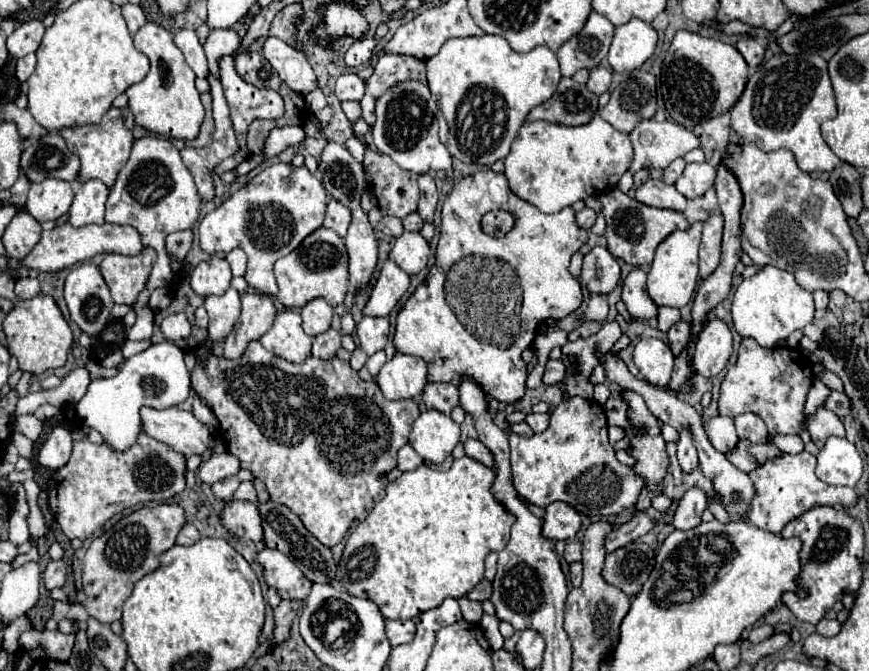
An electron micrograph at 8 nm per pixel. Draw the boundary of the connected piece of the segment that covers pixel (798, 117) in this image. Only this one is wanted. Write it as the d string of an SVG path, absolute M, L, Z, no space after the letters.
M779 55L761 63L759 69L749 77L745 91L737 105L731 109L731 127L743 141L755 143L763 151L789 149L795 153L799 169L807 173L823 173L833 171L841 165L841 159L829 149L825 139L821 137L821 123L825 119L833 119L837 115L833 87L827 75L827 61L819 55Z

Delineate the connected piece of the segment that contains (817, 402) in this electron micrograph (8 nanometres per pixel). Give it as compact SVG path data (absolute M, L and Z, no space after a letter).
M815 379L815 383L811 385L811 391L807 395L807 401L805 401L805 411L803 411L805 413L805 419L803 419L803 423L807 423L807 417L815 415L815 409L823 407L825 399L829 397L829 393L831 393L831 389L823 381Z

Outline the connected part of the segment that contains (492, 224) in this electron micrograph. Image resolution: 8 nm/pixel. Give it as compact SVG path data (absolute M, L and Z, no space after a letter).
M491 211L491 213L485 213L483 215L481 229L487 235L503 237L503 235L507 235L513 229L513 223L515 221L513 221L513 215L509 211Z

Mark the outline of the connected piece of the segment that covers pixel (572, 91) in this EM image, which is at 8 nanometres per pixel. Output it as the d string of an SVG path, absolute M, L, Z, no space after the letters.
M561 79L557 85L557 91L553 97L535 109L529 111L527 121L549 121L549 123L559 123L559 125L585 125L591 121L591 117L597 111L597 95L593 95L585 85L573 81L573 79Z

